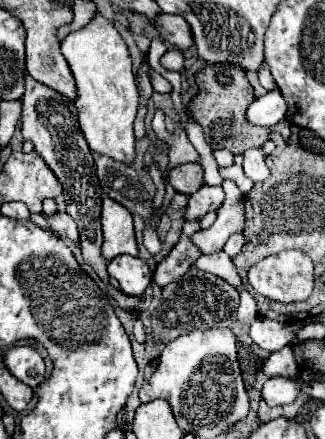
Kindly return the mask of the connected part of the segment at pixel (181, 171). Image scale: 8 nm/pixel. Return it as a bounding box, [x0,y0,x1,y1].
[168,163,202,193]

